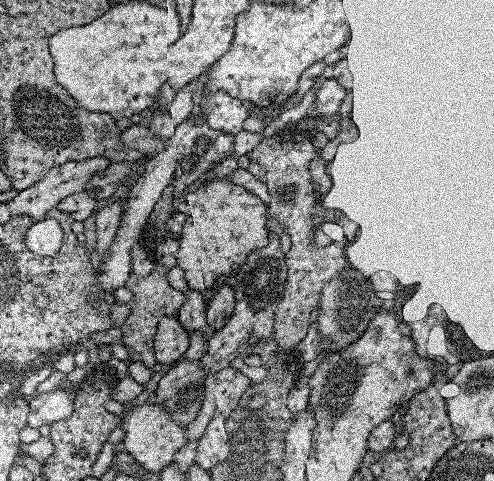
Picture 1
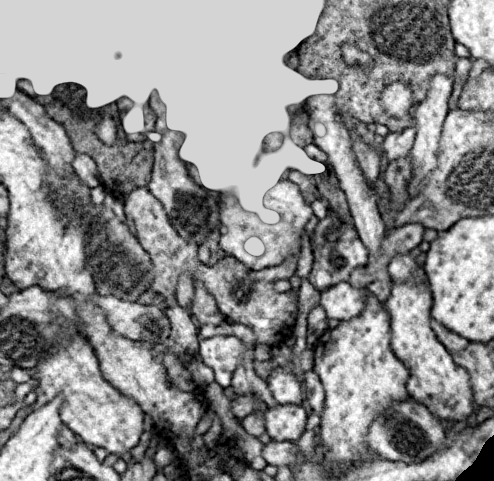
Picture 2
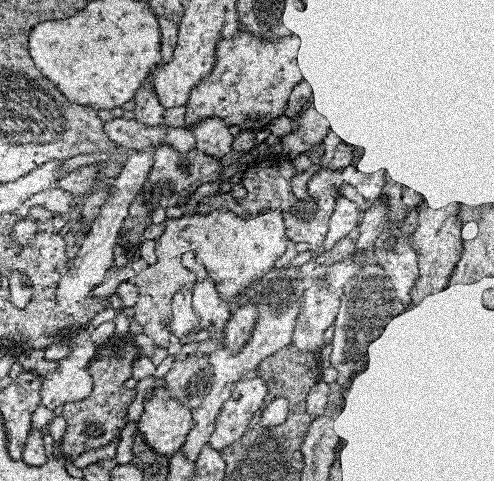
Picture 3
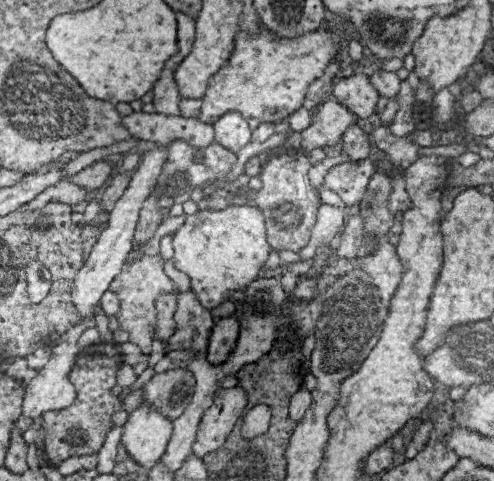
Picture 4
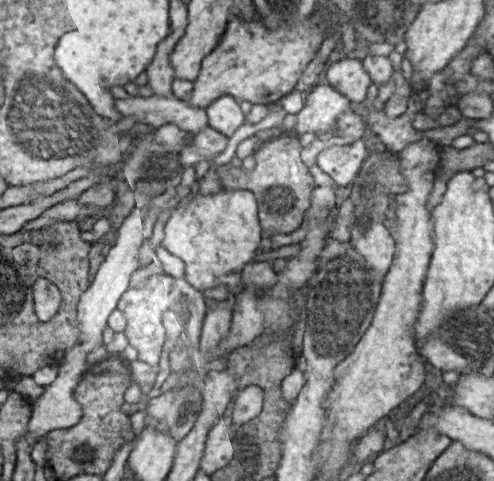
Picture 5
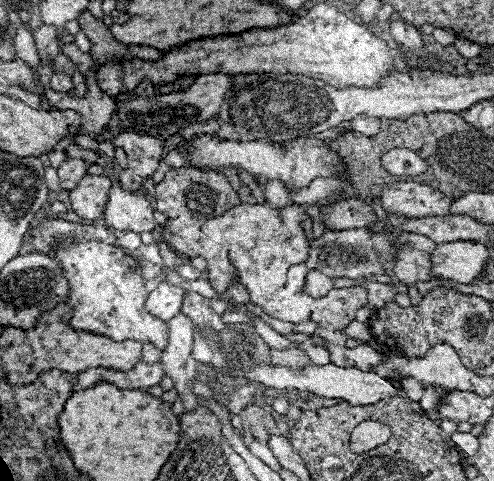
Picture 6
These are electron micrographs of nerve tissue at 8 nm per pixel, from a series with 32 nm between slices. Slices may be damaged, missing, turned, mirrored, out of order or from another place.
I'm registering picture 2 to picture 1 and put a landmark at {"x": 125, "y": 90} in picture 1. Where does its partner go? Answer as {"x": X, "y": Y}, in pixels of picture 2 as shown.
{"x": 454, "y": 257}

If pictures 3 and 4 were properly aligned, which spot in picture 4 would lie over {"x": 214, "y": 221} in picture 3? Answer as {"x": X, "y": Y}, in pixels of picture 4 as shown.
{"x": 231, "y": 214}

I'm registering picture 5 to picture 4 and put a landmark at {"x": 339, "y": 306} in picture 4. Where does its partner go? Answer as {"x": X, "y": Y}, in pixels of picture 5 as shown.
{"x": 331, "y": 288}

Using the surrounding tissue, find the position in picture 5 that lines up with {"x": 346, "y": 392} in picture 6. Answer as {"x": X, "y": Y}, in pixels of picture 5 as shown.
{"x": 95, "y": 293}

